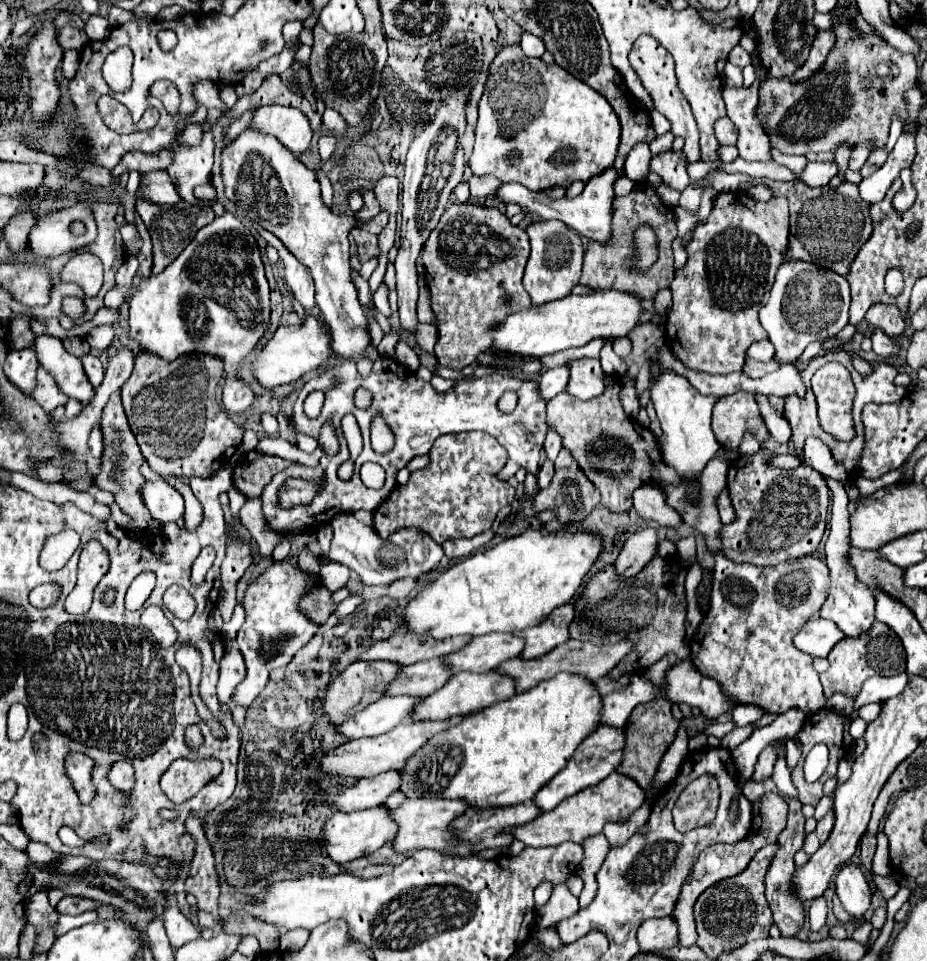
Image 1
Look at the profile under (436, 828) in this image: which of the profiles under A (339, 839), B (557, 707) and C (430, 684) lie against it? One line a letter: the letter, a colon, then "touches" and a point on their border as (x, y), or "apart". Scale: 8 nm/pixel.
A: touches (395, 824)
B: touches (440, 798)
C: apart

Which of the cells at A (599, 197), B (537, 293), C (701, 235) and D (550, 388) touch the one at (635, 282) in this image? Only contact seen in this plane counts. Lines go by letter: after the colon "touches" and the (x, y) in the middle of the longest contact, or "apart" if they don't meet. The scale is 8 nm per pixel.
A: touches (611, 227)
B: touches (582, 264)
C: touches (673, 279)
D: apart

